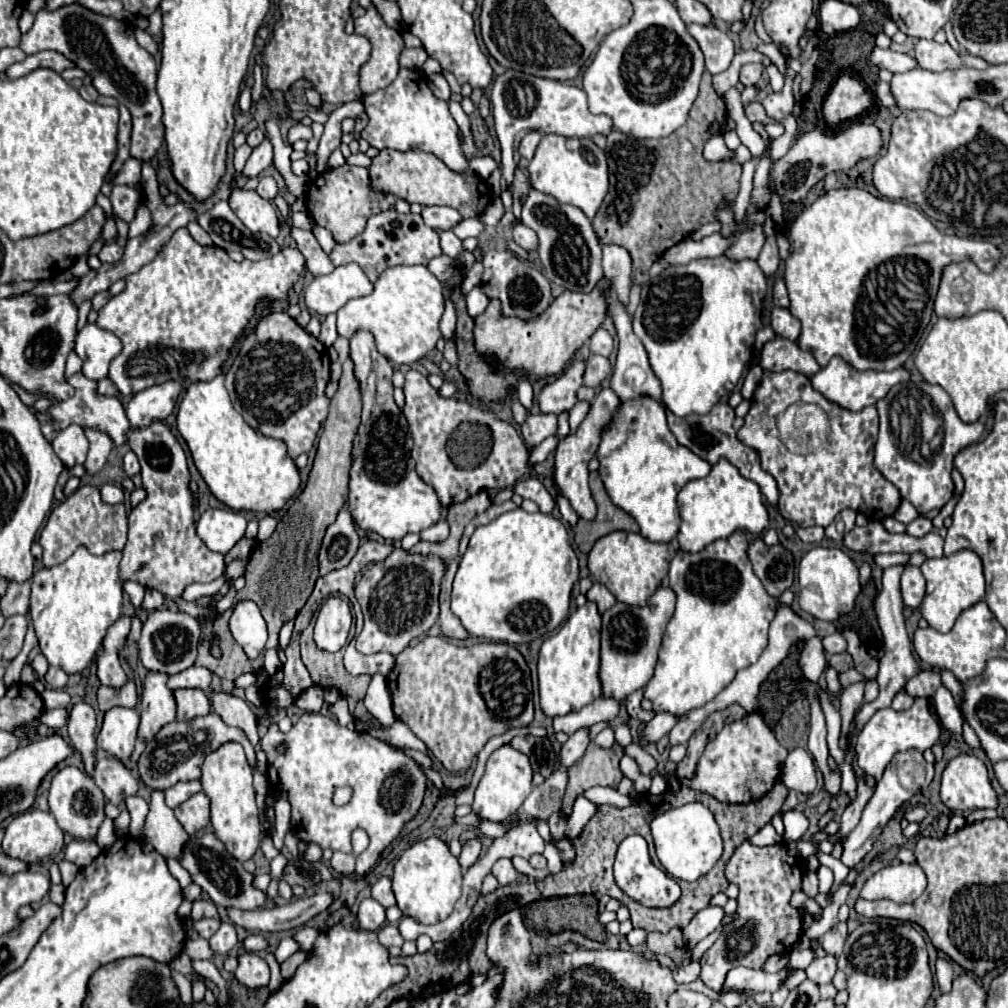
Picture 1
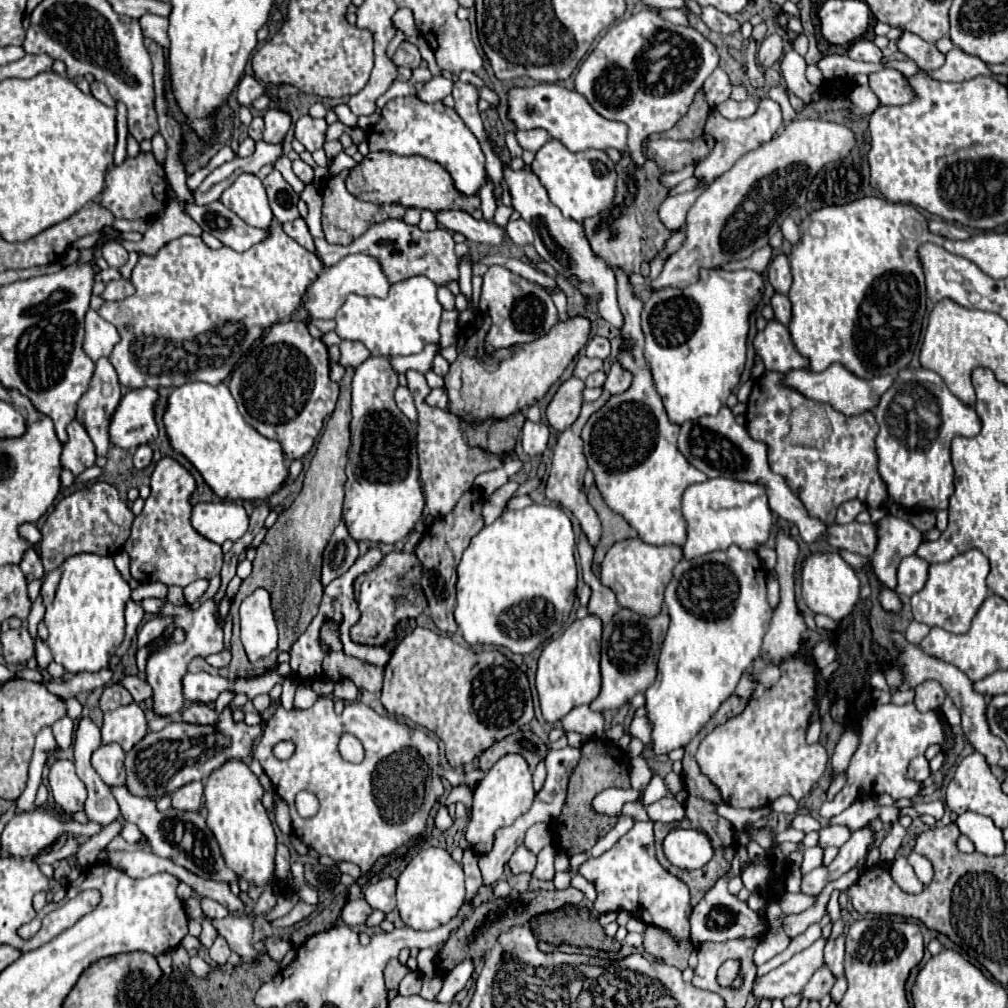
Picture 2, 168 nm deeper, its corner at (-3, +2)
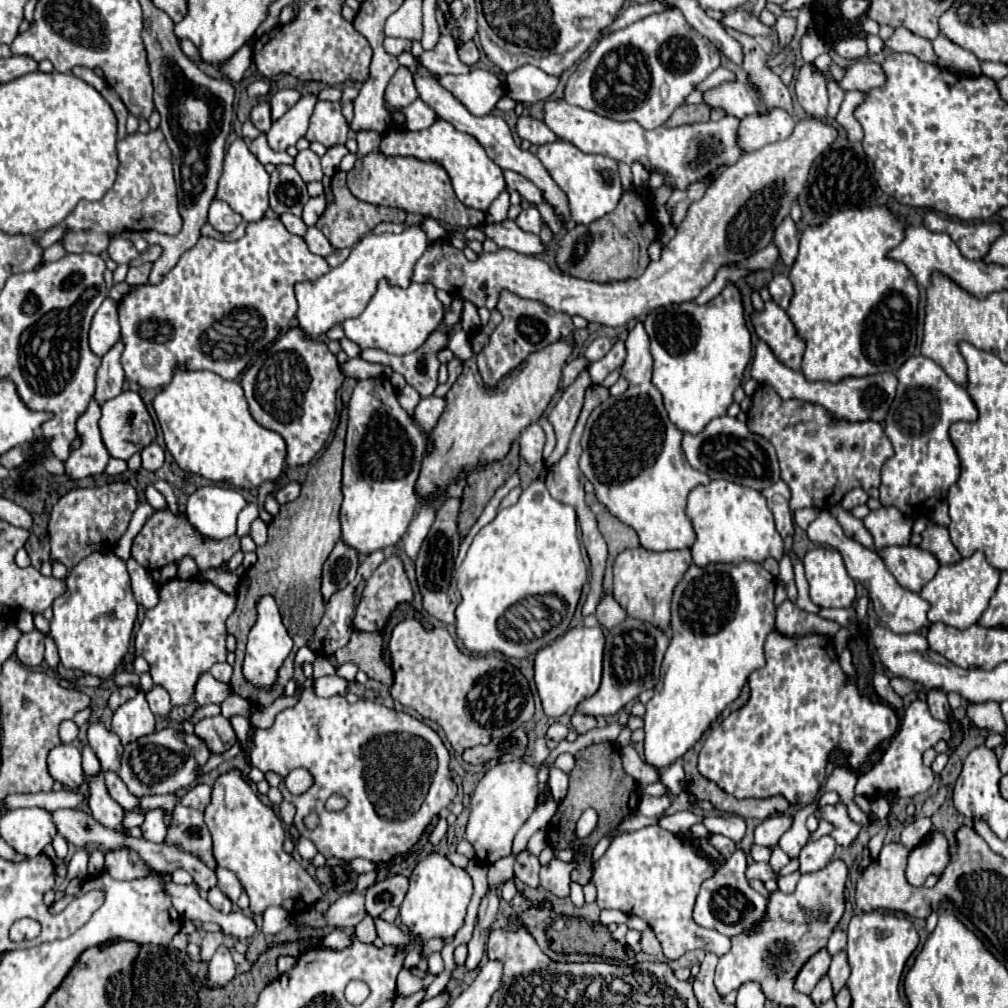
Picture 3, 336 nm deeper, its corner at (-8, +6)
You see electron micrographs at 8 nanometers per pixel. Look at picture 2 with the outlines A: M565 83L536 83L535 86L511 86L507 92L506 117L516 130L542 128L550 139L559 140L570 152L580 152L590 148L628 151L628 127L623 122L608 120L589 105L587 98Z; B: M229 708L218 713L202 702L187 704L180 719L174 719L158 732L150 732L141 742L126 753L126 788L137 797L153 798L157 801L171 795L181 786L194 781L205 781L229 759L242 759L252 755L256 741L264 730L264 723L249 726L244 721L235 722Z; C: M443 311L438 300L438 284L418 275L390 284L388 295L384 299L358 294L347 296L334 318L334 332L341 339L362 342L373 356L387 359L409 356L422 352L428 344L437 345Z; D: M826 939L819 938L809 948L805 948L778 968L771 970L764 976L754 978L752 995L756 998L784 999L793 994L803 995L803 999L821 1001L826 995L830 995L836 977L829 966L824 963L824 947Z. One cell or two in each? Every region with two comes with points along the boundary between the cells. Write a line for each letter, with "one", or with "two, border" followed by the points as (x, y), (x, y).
A: one
B: two, border (218, 713), (218, 717), (212, 724), (193, 724), (180, 719)
C: one
D: two, border (823, 962), (812, 973), (803, 989), (799, 992)

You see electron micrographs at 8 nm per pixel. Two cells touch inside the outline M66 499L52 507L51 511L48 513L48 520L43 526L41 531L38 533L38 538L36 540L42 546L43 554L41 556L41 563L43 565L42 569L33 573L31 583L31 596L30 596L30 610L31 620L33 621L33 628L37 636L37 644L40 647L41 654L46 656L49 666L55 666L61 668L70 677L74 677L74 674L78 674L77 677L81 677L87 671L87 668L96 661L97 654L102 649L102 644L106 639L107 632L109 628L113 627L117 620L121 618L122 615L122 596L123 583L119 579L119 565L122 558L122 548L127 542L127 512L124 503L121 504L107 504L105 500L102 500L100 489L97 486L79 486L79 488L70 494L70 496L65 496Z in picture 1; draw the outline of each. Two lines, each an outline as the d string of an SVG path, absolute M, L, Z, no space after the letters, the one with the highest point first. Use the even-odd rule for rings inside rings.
M89 485L79 486L73 494L65 497L63 502L52 507L46 517L48 521L36 538L43 549L40 559L43 568L62 564L78 547L85 547L94 555L122 551L127 542L127 512L124 503L107 504L102 500L99 487Z
M78 547L66 561L33 573L30 610L37 644L49 666L61 668L70 677L81 677L96 661L109 628L122 615L123 583L119 579L121 551L94 555Z

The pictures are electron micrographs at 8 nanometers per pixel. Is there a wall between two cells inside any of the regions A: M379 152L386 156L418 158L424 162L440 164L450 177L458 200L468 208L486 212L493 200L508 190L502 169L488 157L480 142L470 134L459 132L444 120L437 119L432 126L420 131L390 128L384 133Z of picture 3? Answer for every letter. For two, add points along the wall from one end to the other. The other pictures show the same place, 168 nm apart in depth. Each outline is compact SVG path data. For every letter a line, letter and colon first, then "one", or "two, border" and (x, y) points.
A: one

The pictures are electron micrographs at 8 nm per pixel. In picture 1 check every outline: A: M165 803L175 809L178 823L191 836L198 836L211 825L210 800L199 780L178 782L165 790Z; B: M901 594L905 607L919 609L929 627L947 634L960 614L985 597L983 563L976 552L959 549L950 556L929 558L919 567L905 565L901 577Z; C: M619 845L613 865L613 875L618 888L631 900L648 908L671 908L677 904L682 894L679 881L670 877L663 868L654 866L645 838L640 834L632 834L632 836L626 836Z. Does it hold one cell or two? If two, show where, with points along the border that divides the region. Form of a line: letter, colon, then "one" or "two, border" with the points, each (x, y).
A: two, border (201, 791), (197, 791), (174, 808)
B: two, border (919, 566), (924, 579), (924, 595), (918, 605), (919, 608)
C: one

